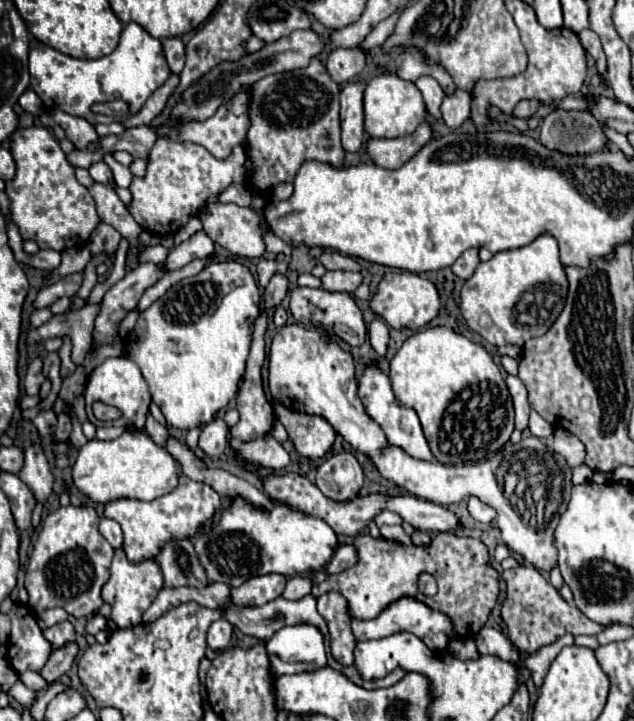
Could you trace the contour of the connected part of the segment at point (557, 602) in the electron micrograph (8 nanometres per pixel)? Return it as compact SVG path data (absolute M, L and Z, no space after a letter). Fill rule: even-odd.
M521 565L517 569L503 571L501 575L507 583L507 599L501 607L501 619L505 623L505 637L521 655L533 655L541 647L553 643L565 633L573 635L597 635L603 627L593 623L581 611L571 609L569 603L559 595L559 591L531 565Z

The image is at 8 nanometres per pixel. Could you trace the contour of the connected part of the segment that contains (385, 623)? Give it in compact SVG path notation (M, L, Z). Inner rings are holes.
M399 597L397 601L389 603L381 613L379 617L375 619L369 619L369 621L361 621L361 619L353 619L351 623L353 627L353 635L359 639L359 641L367 641L367 639L381 639L385 635L391 635L391 633L397 633L397 631L409 631L413 635L417 635L429 649L433 651L449 651L449 645L455 641L457 633L455 633L455 625L453 625L453 619L441 611L433 611L431 607L427 607L425 603L417 601L415 597Z

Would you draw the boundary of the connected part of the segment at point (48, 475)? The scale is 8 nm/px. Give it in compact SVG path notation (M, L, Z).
M35 443L29 451L25 451L25 467L19 471L19 479L27 483L37 501L45 501L53 489L53 473L45 451L39 443Z

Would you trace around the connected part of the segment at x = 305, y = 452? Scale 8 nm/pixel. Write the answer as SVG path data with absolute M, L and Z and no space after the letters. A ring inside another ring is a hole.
M273 403L275 417L285 425L289 439L293 441L297 453L307 459L321 459L331 449L337 433L333 427L317 415L301 415L289 411L281 403Z

